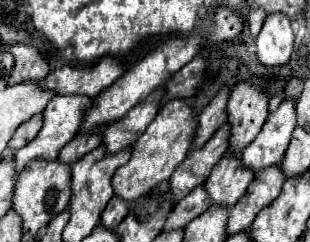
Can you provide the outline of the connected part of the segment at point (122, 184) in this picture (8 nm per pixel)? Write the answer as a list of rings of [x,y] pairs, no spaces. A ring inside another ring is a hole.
[[[186,100],[166,102],[164,108],[158,110],[156,118],[146,128],[146,132],[132,146],[132,158],[130,158],[130,162],[126,166],[118,168],[116,174],[112,176],[114,196],[118,196],[118,198],[122,198],[126,202],[132,202],[132,200],[138,200],[140,196],[148,194],[160,182],[170,180],[174,168],[188,154],[188,148],[190,148],[188,140],[192,140],[194,128],[196,128],[196,120],[194,120],[192,108],[186,104]]]

